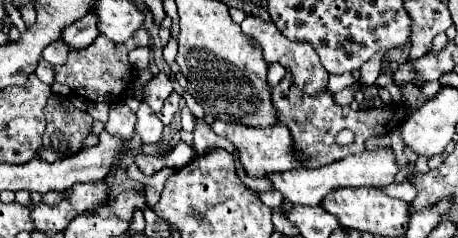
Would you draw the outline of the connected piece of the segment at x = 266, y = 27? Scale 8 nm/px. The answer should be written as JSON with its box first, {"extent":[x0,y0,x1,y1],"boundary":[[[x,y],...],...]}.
{"extent":[241,16,329,96],"boundary":[[[247,16],[243,22],[241,22],[241,30],[255,38],[259,48],[263,50],[265,54],[265,62],[267,66],[271,64],[281,64],[283,68],[287,68],[291,72],[291,82],[301,90],[305,92],[307,96],[313,96],[313,94],[319,94],[319,92],[325,92],[327,90],[327,80],[329,80],[329,73],[323,70],[323,66],[317,56],[317,52],[309,46],[309,44],[301,44],[301,42],[291,42],[287,40],[281,32],[277,32],[275,24],[273,22],[267,22],[267,20],[261,20],[257,16]]]}

